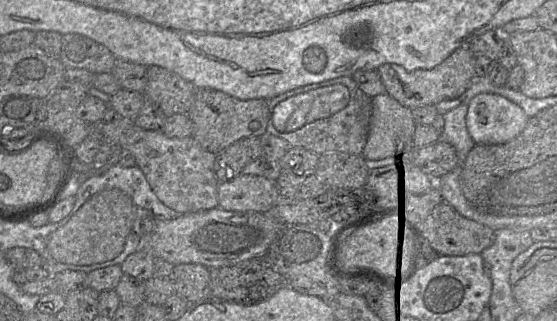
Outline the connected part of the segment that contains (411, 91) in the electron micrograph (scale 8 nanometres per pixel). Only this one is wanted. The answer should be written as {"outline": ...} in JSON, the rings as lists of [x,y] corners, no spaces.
{"outline":[[[461,46],[430,69],[408,71],[400,65],[383,64],[376,70],[385,87],[385,93],[401,105],[414,109],[424,105],[435,105],[442,100],[454,99],[462,95],[476,78],[473,55],[474,53],[467,46]]]}

